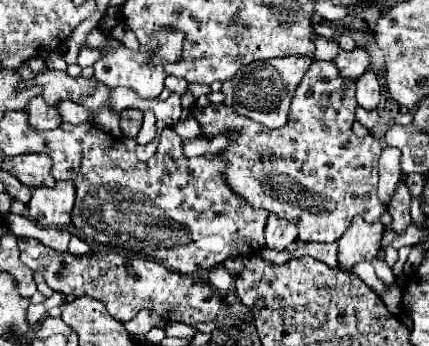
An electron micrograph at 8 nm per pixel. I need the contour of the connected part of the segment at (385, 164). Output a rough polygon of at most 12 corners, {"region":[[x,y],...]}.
{"region":[[385,148],[379,156],[379,200],[389,204],[401,182],[401,152]]}

